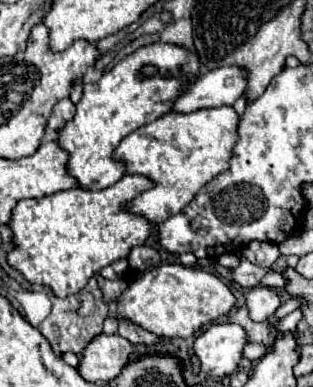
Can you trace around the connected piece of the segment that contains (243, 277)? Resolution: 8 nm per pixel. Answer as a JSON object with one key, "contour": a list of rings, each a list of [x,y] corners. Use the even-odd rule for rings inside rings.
{"contour":[[[242,259],[240,265],[236,269],[230,269],[230,267],[220,267],[220,275],[226,279],[226,281],[236,281],[240,283],[244,289],[252,289],[260,283],[262,279],[262,267]]]}

